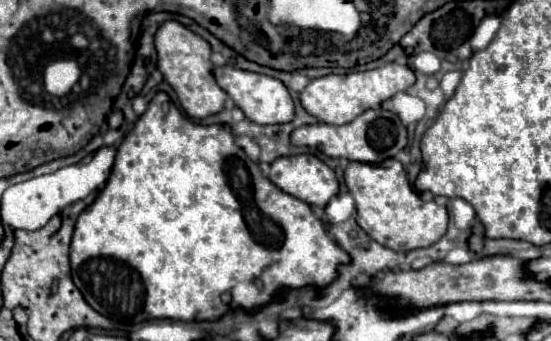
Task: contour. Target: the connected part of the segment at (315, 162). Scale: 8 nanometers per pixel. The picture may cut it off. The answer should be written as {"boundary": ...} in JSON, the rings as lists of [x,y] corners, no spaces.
{"boundary":[[[311,154],[277,158],[271,164],[269,178],[283,192],[319,208],[325,208],[339,192],[335,172]]]}

